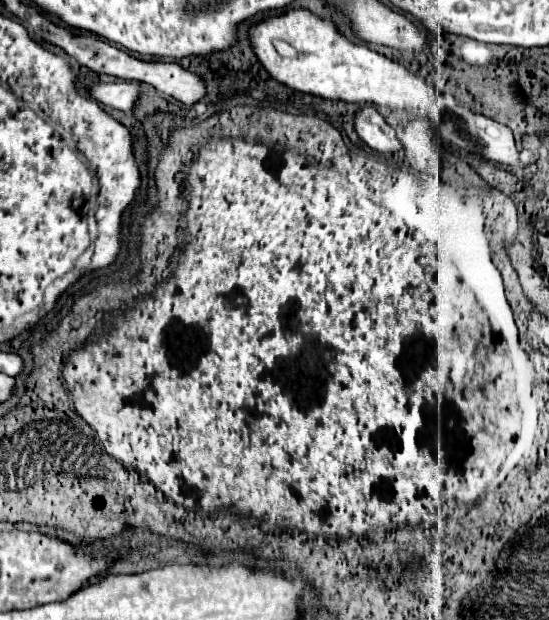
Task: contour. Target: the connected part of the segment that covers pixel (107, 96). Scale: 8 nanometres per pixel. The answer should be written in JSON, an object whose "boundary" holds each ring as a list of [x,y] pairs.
{"boundary":[[[117,82],[117,84],[95,84],[89,88],[89,94],[103,106],[117,108],[123,112],[131,112],[137,98],[139,88],[131,82]]]}

